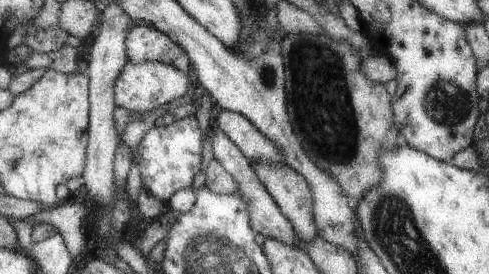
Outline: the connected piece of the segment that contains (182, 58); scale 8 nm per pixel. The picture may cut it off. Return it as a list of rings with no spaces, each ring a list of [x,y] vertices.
[[[132,25],[124,44],[127,60],[130,62],[163,62],[183,71],[184,74],[188,74],[190,70],[191,59],[188,58],[187,51],[152,25]]]

